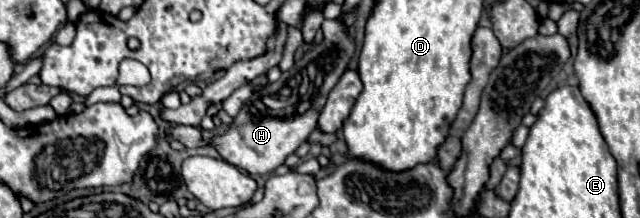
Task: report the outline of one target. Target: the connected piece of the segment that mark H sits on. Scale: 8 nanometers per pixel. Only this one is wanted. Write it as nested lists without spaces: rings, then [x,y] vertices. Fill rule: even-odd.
[[[325,20],[321,24],[321,30],[323,40],[315,44],[299,62],[295,62],[291,70],[283,72],[277,82],[253,94],[223,134],[213,134],[211,138],[203,138],[199,134],[197,142],[197,128],[183,124],[169,128],[167,134],[183,142],[187,148],[213,146],[223,160],[245,170],[251,176],[273,174],[275,168],[279,168],[285,162],[285,158],[293,154],[301,146],[301,142],[305,142],[309,134],[317,128],[317,118],[327,102],[327,94],[347,70],[349,60],[355,52],[353,38],[349,36],[347,28],[337,20]],[[267,96],[277,96],[281,102],[267,102]]]

